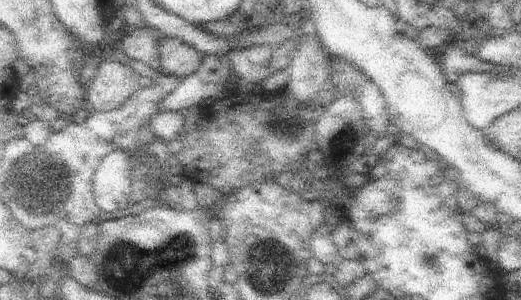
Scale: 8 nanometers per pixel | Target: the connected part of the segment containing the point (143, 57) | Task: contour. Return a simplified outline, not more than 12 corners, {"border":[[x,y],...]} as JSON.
{"border":[[146,26],[130,30],[116,46],[162,74],[158,40]]}

